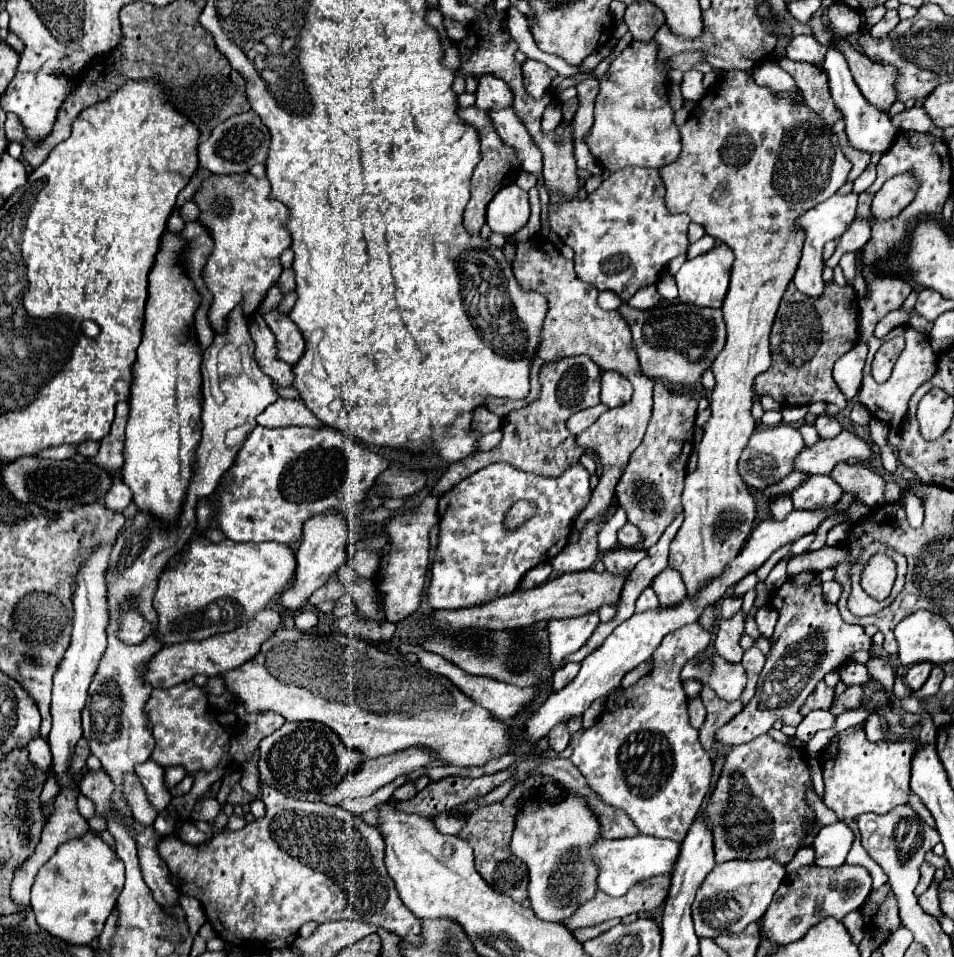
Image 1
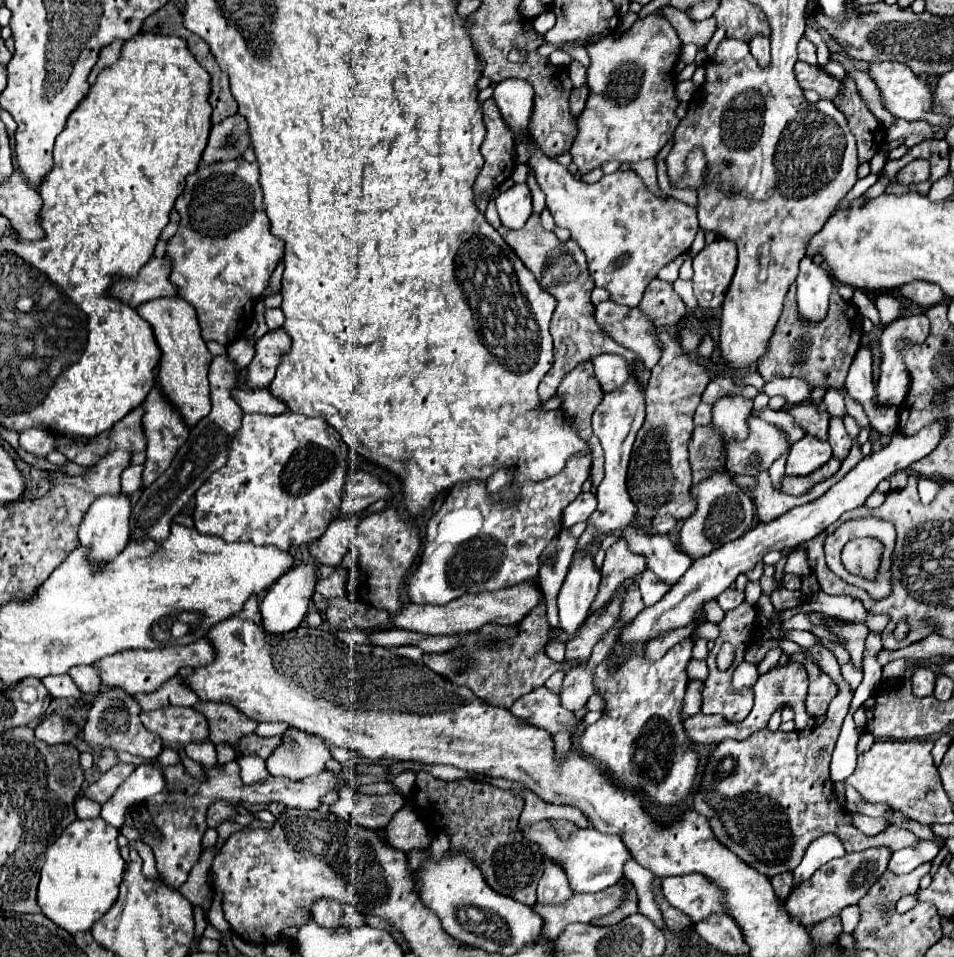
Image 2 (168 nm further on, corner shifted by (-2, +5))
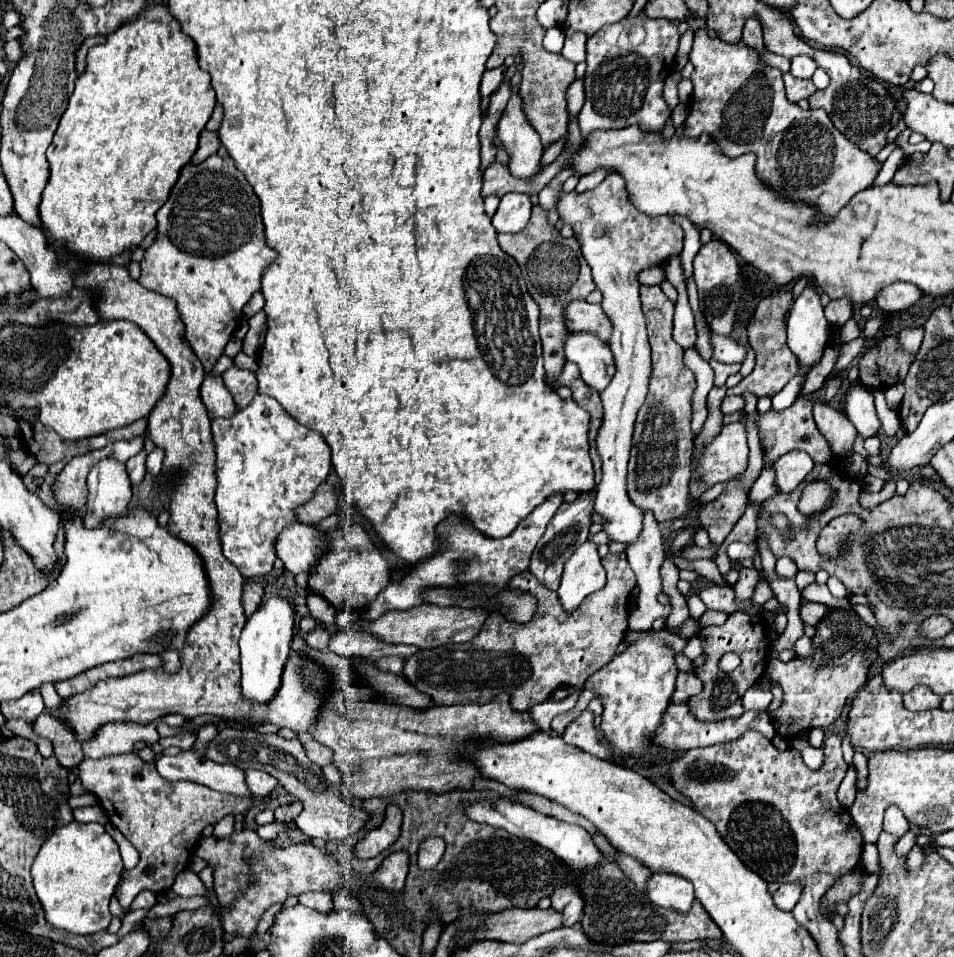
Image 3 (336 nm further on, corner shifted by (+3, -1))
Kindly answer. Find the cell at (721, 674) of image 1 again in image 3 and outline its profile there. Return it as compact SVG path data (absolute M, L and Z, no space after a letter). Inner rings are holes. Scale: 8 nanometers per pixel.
M691 637L691 639L687 641L687 645L685 645L683 653L685 653L691 661L693 661L693 659L697 659L697 657L701 655L701 641L699 641L699 637Z

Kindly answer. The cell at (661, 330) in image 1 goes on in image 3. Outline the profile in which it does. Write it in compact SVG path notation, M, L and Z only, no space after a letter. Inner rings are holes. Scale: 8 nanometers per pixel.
M573 301L571 305L567 305L565 321L567 329L571 331L591 331L599 335L599 339L609 341L611 323L609 317L603 315L599 305L591 305L587 301Z

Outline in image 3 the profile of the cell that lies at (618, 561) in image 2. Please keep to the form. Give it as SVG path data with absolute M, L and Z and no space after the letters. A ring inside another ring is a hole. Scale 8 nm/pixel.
M609 553L603 557L603 567L607 571L607 585L589 595L585 603L571 613L561 607L557 593L549 591L529 571L513 577L509 585L529 591L539 601L537 613L529 623L505 623L501 615L493 613L471 641L417 651L405 659L405 679L409 679L417 691L429 695L435 705L483 705L507 691L515 711L529 711L561 685L581 689L593 671L599 671L613 659L617 645L625 639L629 597L637 583L625 553Z

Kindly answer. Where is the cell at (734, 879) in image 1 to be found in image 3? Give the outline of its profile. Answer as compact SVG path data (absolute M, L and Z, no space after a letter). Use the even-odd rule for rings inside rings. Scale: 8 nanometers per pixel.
M651 873L645 883L645 891L651 903L679 913L689 911L695 901L691 881L673 873Z

